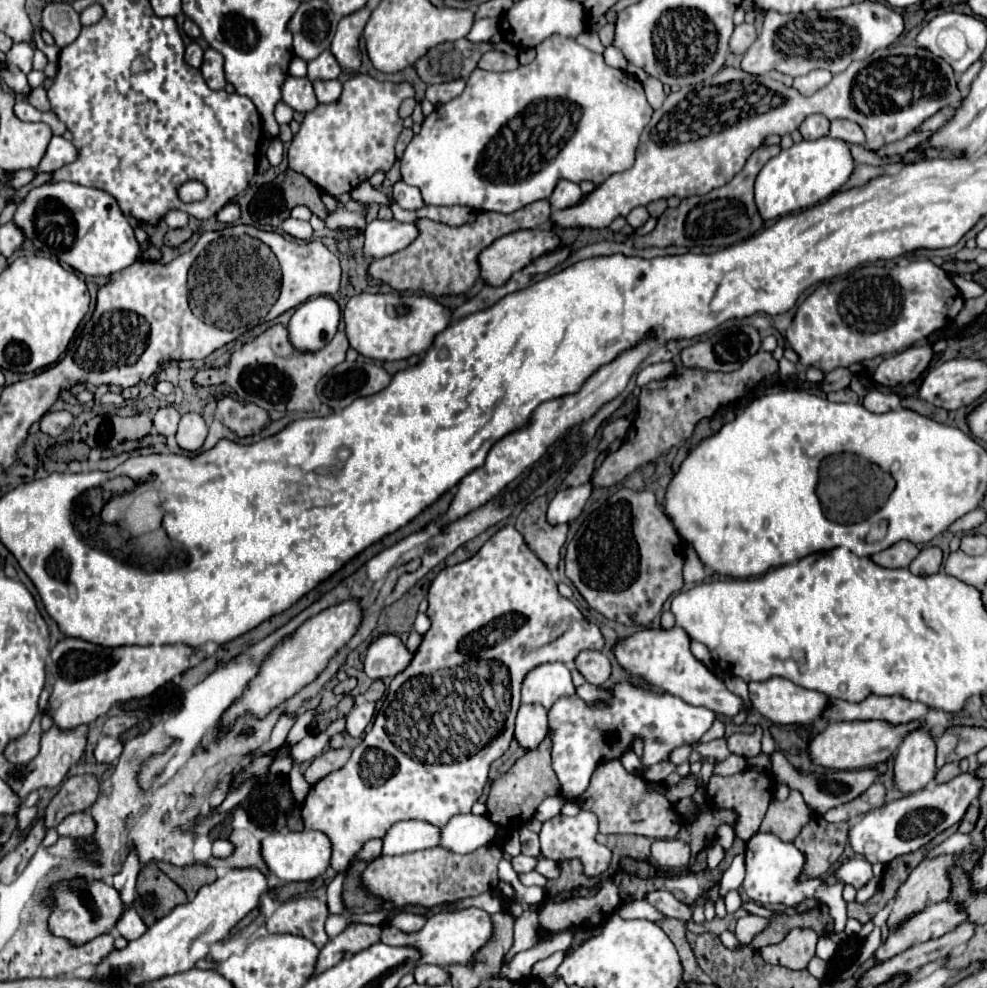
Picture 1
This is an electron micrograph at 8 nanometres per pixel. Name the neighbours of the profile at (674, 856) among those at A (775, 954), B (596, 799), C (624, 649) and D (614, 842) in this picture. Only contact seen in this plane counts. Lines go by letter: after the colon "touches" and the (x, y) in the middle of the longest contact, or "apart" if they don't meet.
A: apart
B: touches (666, 838)
C: apart
D: touches (650, 848)

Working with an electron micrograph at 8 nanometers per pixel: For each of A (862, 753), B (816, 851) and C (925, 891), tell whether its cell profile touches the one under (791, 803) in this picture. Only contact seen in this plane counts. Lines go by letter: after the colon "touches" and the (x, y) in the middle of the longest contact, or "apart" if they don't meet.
A: apart
B: touches (802, 828)
C: apart

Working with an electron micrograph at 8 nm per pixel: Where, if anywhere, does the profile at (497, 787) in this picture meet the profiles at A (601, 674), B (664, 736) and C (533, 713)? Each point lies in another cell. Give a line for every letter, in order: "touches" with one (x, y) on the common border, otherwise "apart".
A: apart
B: touches (552, 766)
C: touches (537, 745)

